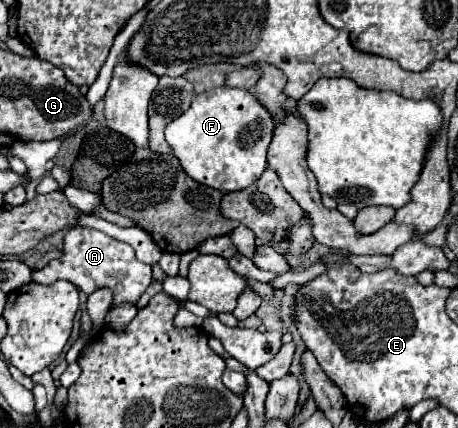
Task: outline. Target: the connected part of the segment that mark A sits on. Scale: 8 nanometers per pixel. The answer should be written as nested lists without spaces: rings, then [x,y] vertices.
[[[72,228],[64,236],[64,254],[58,260],[52,260],[46,268],[36,270],[32,274],[32,280],[38,284],[52,284],[54,280],[70,280],[84,292],[94,292],[102,286],[108,286],[114,290],[114,306],[128,302],[136,304],[138,296],[146,290],[146,286],[152,280],[152,268],[148,264],[142,264],[136,260],[136,254],[130,244],[118,242],[116,238],[90,228]]]

